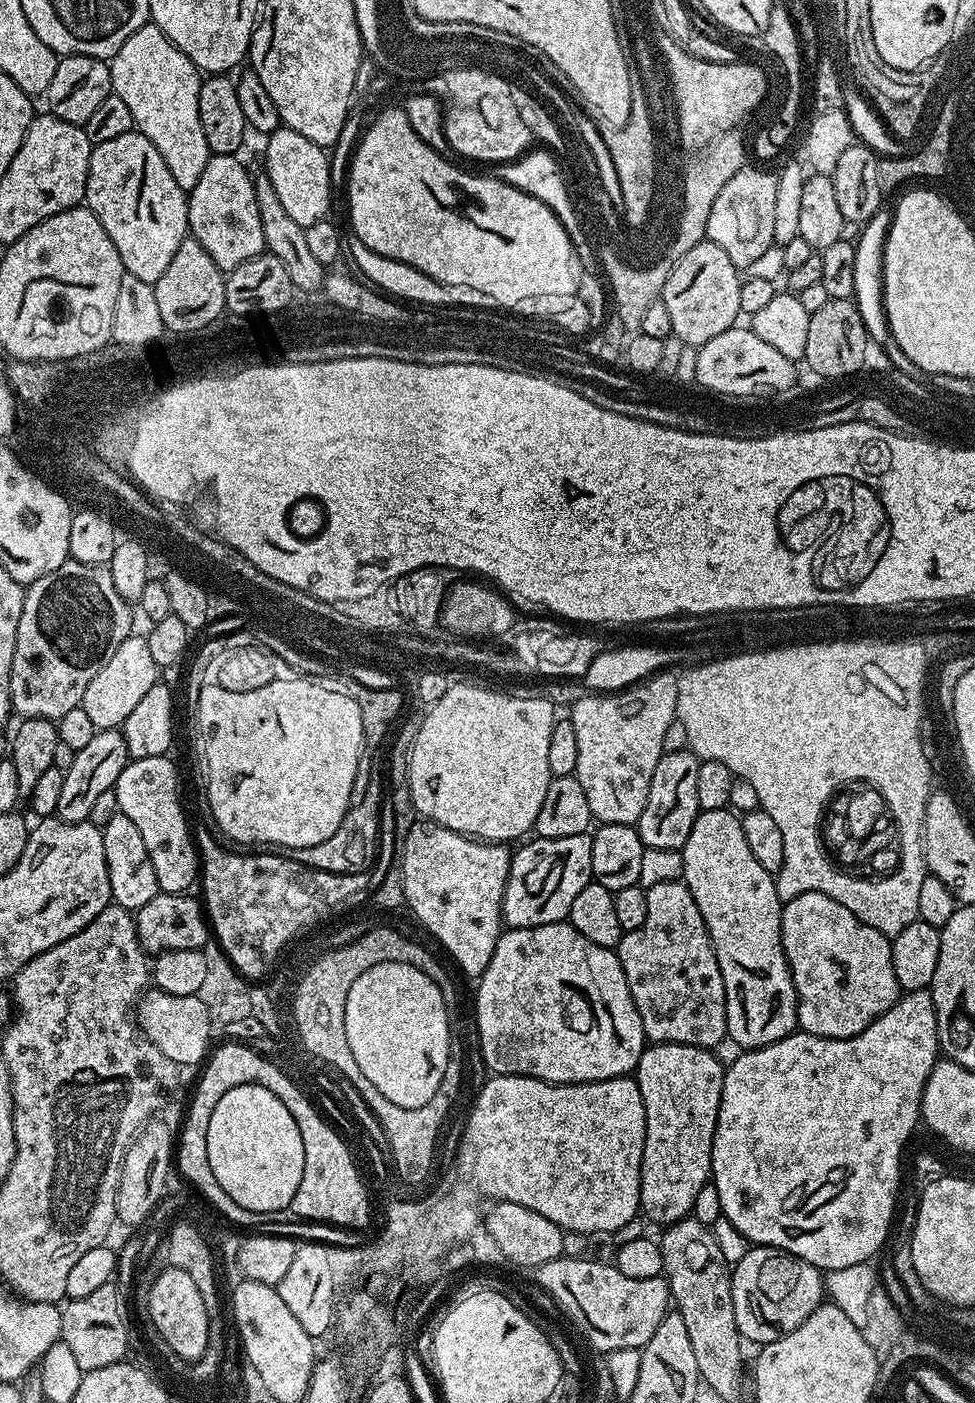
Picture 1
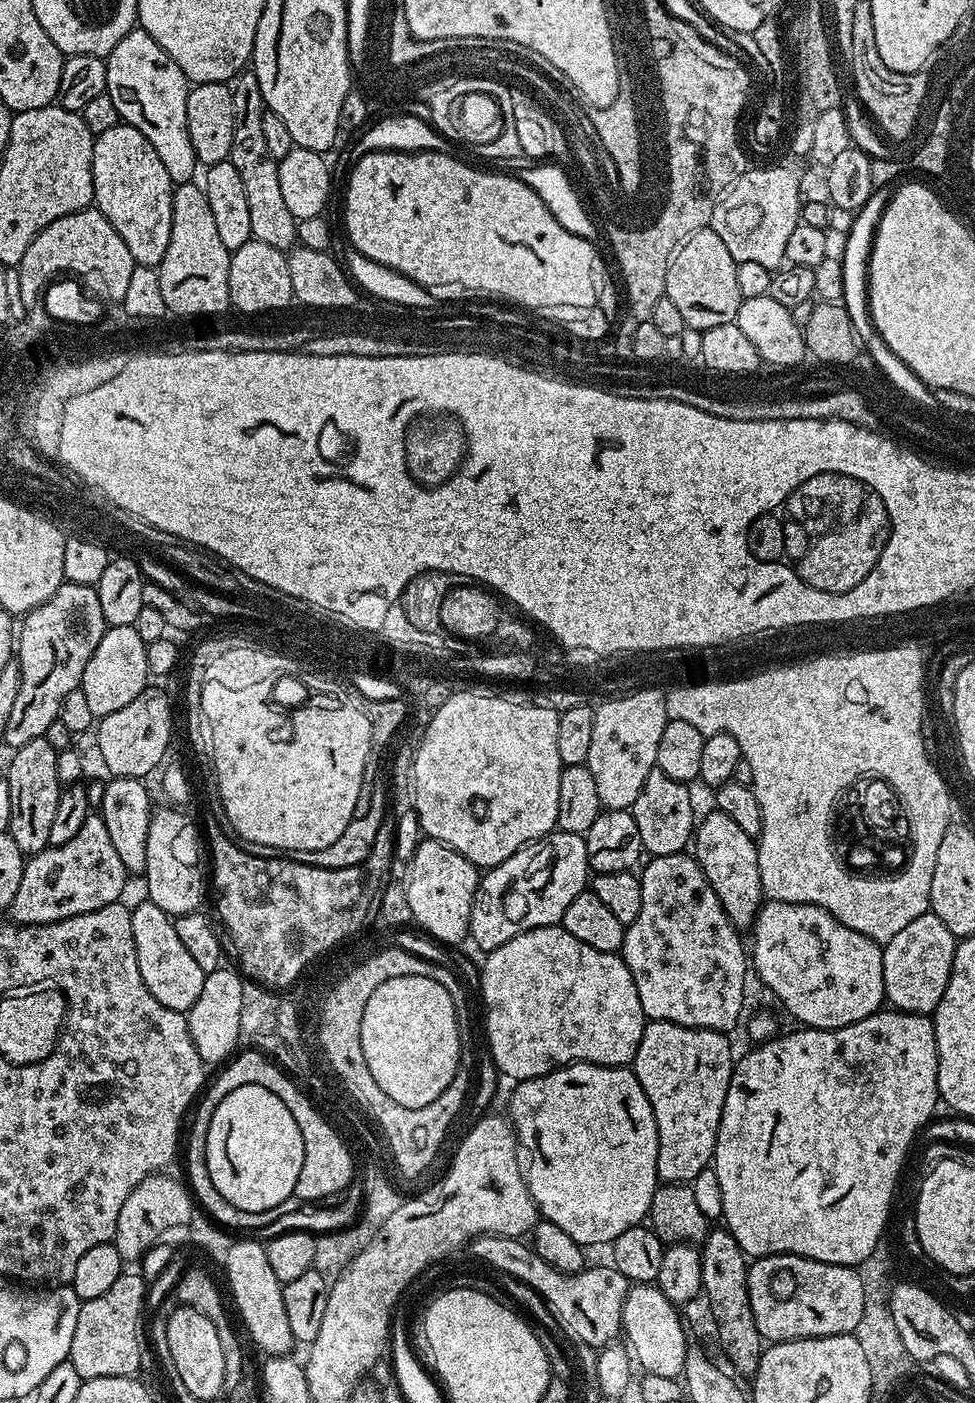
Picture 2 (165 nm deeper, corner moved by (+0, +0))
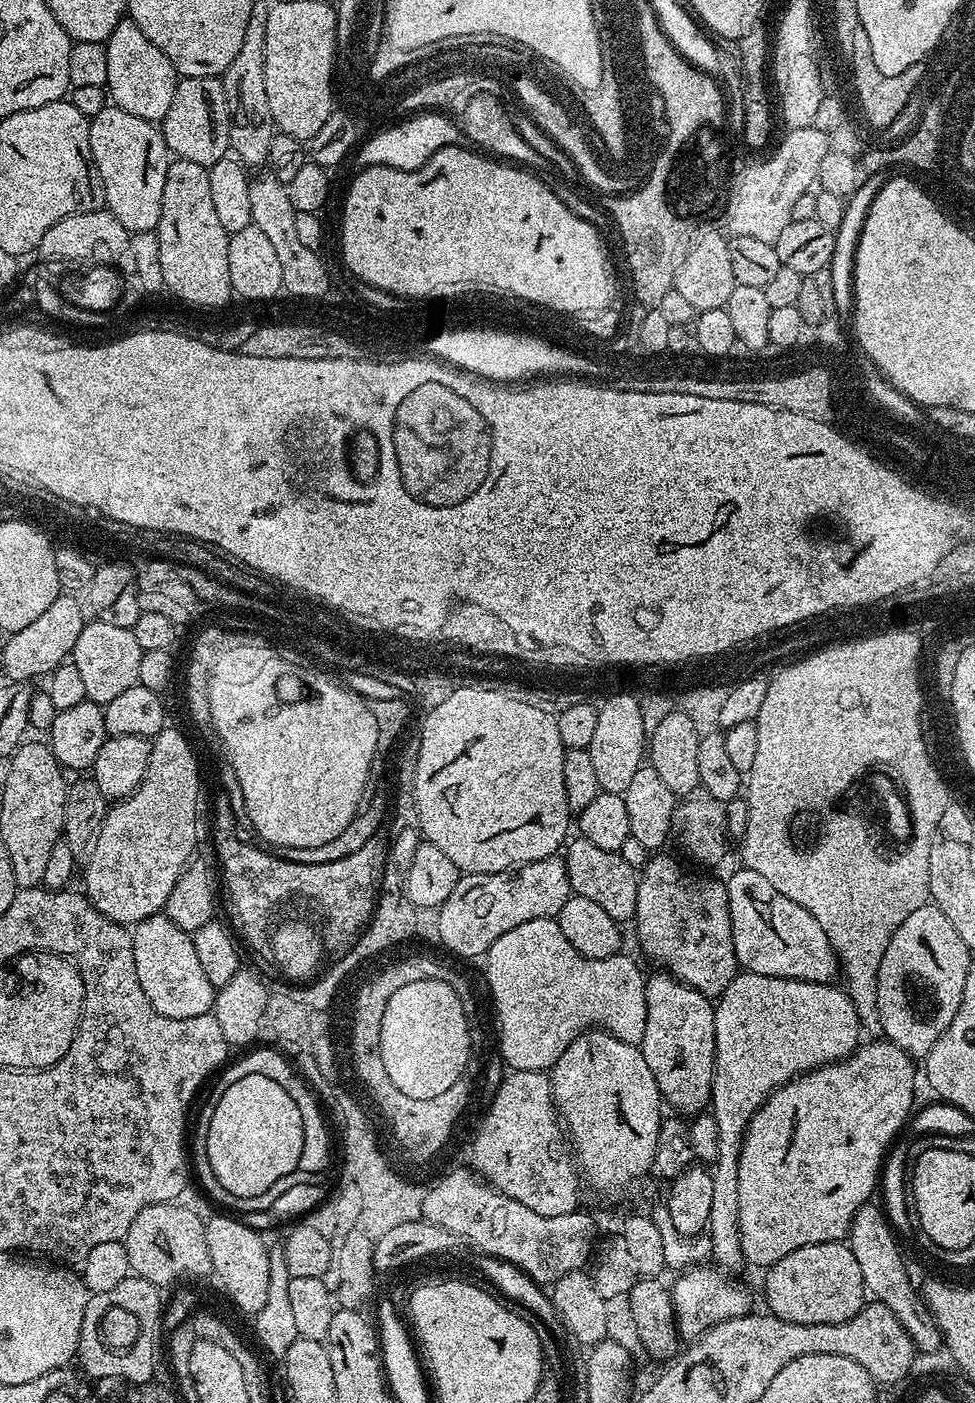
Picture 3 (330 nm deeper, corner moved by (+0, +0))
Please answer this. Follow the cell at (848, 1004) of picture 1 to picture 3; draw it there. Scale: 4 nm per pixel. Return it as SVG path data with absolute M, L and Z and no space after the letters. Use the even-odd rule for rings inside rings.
M740 866L732 877L727 877L728 901L730 902L730 922L734 934L734 954L736 963L743 971L773 976L786 980L801 980L810 984L829 984L838 976L838 961L835 950L823 932L822 926L814 919L814 914L809 914L798 906L798 902L790 902L786 894L778 894L766 878L756 871Z

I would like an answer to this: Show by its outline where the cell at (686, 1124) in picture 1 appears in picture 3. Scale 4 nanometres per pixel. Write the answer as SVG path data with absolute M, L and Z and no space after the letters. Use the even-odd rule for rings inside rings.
M667 974L649 975L644 989L646 990L646 1034L638 1046L658 1082L663 1103L673 1108L673 1113L684 1118L695 1118L709 1107L712 1098L712 1079L714 1078L714 1014L713 1001L704 997L692 988L687 988L679 980Z

